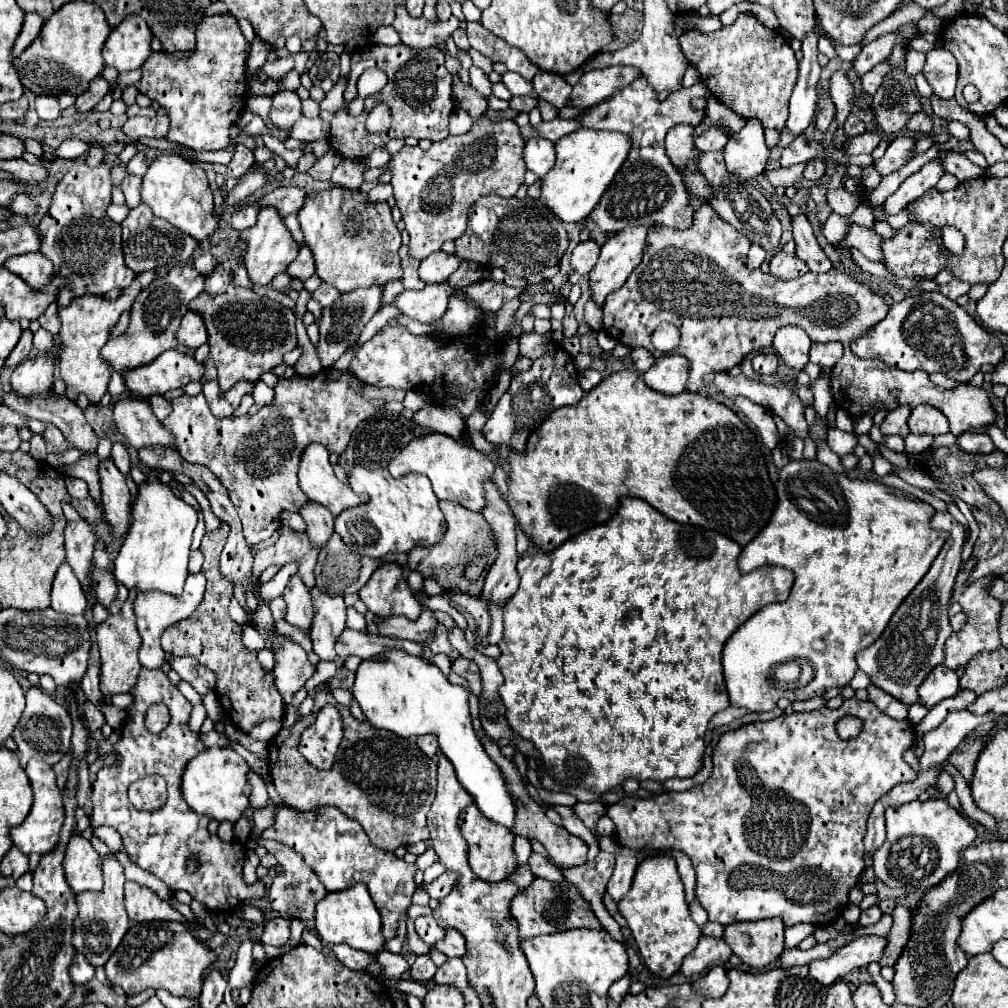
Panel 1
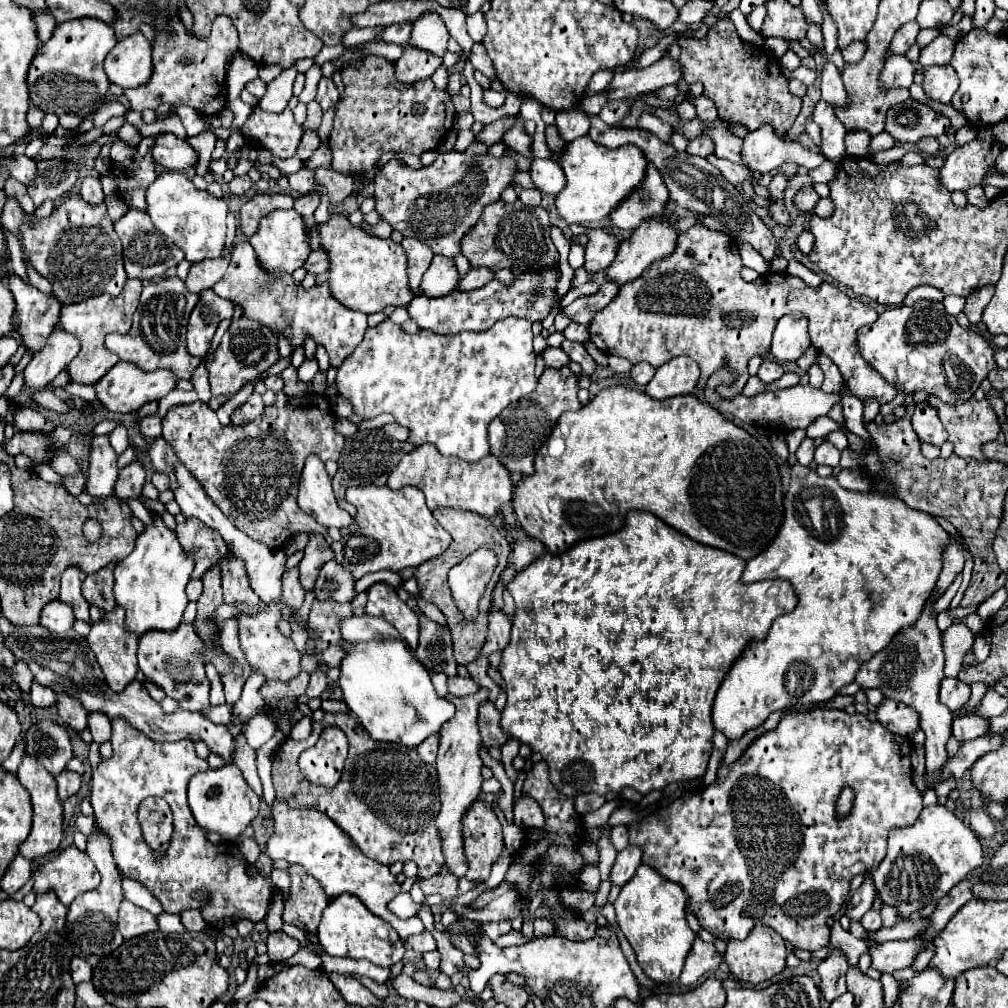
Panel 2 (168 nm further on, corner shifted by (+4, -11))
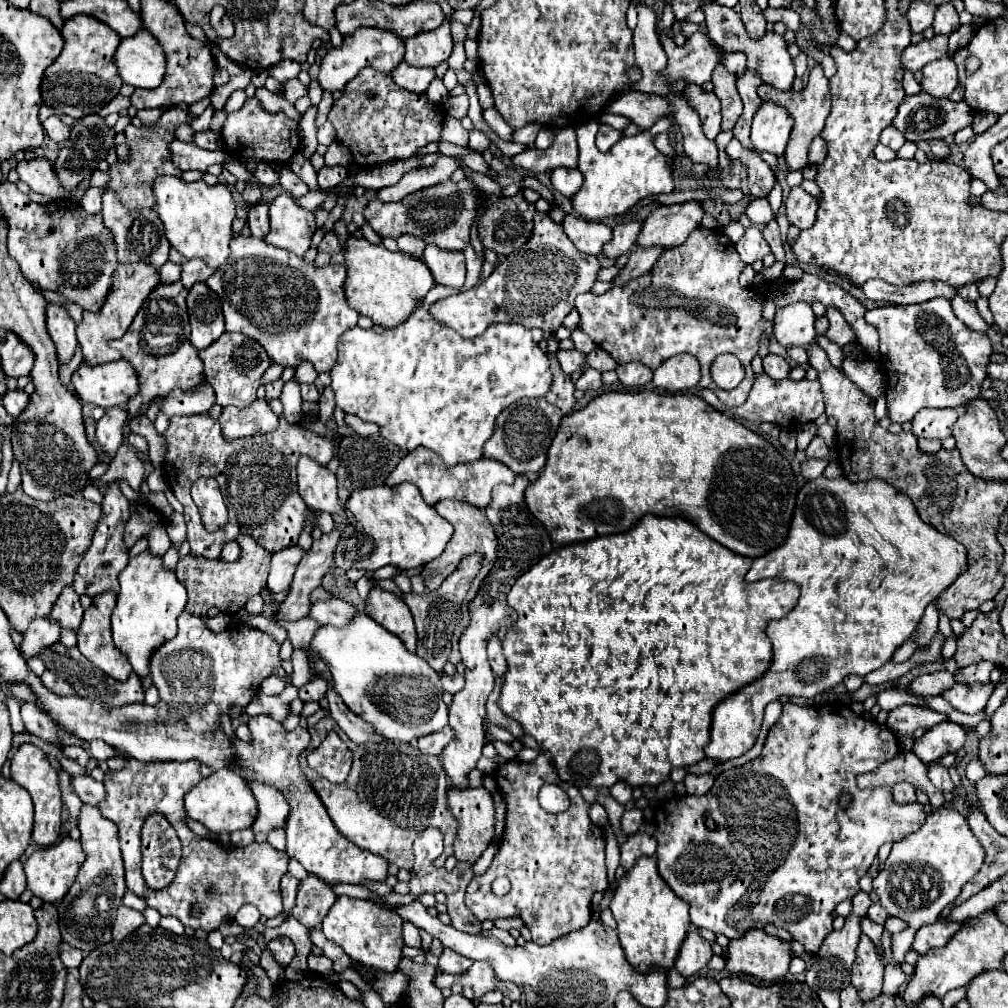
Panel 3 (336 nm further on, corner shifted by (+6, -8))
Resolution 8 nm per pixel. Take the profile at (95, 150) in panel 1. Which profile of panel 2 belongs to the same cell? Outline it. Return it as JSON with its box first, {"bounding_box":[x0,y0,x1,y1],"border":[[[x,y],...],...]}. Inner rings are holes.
{"bounding_box":[81,178,105,204],"border":[[[83,178],[83,182],[81,182],[81,196],[89,204],[101,204],[105,200],[105,194],[103,194],[99,178]]]}

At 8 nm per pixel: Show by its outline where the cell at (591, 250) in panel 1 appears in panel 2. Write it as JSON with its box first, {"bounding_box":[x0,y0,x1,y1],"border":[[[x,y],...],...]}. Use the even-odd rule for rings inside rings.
{"bounding_box":[585,230,619,272],"border":[[[587,230],[589,242],[585,248],[585,270],[599,272],[605,270],[617,254],[619,240],[603,230]]]}

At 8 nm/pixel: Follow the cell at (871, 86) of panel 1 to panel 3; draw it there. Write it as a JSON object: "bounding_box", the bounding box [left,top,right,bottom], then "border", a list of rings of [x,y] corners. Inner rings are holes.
{"bounding_box":[901,35,947,73],"border":[[[935,35],[931,41],[923,39],[917,45],[909,45],[901,55],[901,65],[905,71],[917,73],[929,61],[945,57],[945,53],[947,53],[947,35]]]}

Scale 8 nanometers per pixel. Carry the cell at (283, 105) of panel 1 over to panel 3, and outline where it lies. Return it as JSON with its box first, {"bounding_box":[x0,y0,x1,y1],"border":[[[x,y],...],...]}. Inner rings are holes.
{"bounding_box":[223,99,299,163],"border":[[[247,99],[245,105],[227,115],[227,121],[223,125],[223,143],[229,155],[239,157],[239,159],[263,159],[263,161],[277,161],[277,163],[287,163],[293,153],[299,151],[299,135],[297,135],[297,121],[289,119],[283,111],[279,113],[267,113],[259,99]]]}

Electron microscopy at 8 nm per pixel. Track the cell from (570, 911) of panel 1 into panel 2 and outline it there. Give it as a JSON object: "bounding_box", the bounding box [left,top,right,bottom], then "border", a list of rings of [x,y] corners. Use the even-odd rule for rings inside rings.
{"bounding_box":[495,930,527,948],"border":[[[511,930],[509,934],[503,934],[503,936],[499,936],[495,940],[495,944],[501,946],[501,948],[505,948],[505,946],[519,946],[519,944],[525,944],[525,942],[527,942],[525,936],[521,932],[515,932],[515,930]]]}

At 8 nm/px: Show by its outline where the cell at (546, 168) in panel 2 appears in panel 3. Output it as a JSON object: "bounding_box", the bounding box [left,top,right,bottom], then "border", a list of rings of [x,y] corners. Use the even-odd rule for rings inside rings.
{"bounding_box":[551,167,581,197],"border":[[[557,167],[551,171],[551,185],[555,191],[559,191],[565,197],[573,195],[573,191],[577,191],[577,187],[581,187],[581,173],[577,169]]]}

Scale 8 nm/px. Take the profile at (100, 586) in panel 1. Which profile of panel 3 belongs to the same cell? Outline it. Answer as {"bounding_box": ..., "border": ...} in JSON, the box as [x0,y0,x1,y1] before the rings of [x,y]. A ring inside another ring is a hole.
{"bounding_box":[73,481,129,599],"border":[[[113,481],[113,483],[107,485],[107,493],[103,495],[101,507],[103,507],[103,515],[99,519],[93,545],[85,553],[85,557],[83,557],[83,561],[81,561],[79,569],[77,569],[75,581],[73,581],[73,589],[79,595],[87,595],[91,599],[97,597],[97,595],[101,595],[101,593],[105,593],[105,591],[117,593],[119,591],[117,575],[125,567],[125,563],[129,561],[129,553],[127,553],[127,547],[123,543],[123,527],[125,527],[125,523],[129,519],[129,501],[121,493],[119,481]]]}

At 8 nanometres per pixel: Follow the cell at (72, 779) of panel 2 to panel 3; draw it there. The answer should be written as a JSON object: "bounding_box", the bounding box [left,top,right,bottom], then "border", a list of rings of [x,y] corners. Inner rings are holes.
{"bounding_box":[71,775,105,805],"border":[[[71,775],[71,787],[83,803],[97,805],[101,799],[105,799],[105,787],[89,775]]]}

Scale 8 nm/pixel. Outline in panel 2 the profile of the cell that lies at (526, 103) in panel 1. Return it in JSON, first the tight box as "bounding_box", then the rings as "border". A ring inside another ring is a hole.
{"bounding_box":[475,116,515,146],"border":[[[513,116],[499,118],[497,122],[487,124],[487,126],[485,126],[477,136],[475,136],[475,140],[477,140],[477,142],[483,142],[483,144],[487,144],[487,146],[493,146],[495,142],[499,142],[499,140],[501,140],[503,132],[505,132],[507,128],[511,128],[511,126],[513,126],[513,122],[515,122],[515,118],[513,118]]]}

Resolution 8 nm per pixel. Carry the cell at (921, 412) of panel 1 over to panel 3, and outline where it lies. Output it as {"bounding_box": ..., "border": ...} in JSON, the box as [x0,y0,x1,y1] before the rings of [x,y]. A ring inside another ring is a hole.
{"bounding_box":[911,405,963,439],"border":[[[963,405],[953,409],[921,409],[913,419],[911,427],[917,437],[927,439],[945,439],[951,435],[951,427],[957,421],[957,415],[961,415]]]}

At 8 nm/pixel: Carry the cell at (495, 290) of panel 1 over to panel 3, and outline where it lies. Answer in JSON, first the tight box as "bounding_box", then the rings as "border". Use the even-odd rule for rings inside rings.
{"bounding_box":[429,213,599,337],"border":[[[537,213],[533,221],[535,229],[529,247],[513,251],[513,255],[505,257],[499,267],[473,289],[433,303],[429,307],[431,317],[461,337],[477,337],[493,323],[523,323],[529,329],[539,327],[545,333],[555,333],[573,309],[575,295],[587,293],[597,281],[599,261],[593,255],[581,253],[565,235],[563,227],[553,223],[549,215]]]}

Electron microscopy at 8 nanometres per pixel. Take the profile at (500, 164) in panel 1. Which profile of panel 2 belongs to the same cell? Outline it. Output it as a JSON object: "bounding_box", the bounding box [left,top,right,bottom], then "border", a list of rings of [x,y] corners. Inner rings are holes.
{"bounding_box":[375,152,517,258],"border":[[[445,152],[439,154],[431,166],[421,170],[391,160],[375,176],[375,210],[393,230],[399,230],[403,236],[419,238],[435,254],[455,258],[461,254],[463,234],[475,226],[483,208],[497,202],[501,192],[513,184],[515,172],[517,166],[513,158],[493,158],[489,154],[467,156],[465,152]]]}

